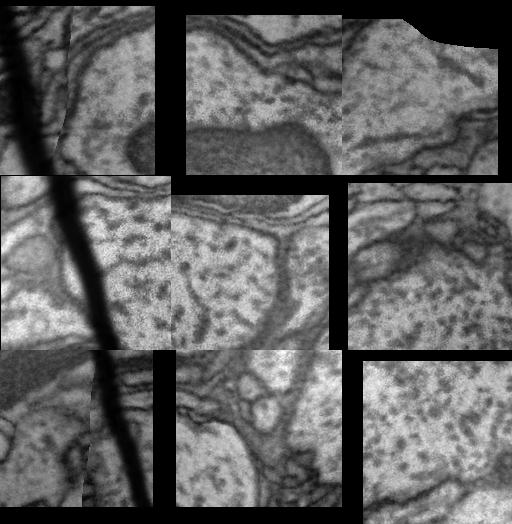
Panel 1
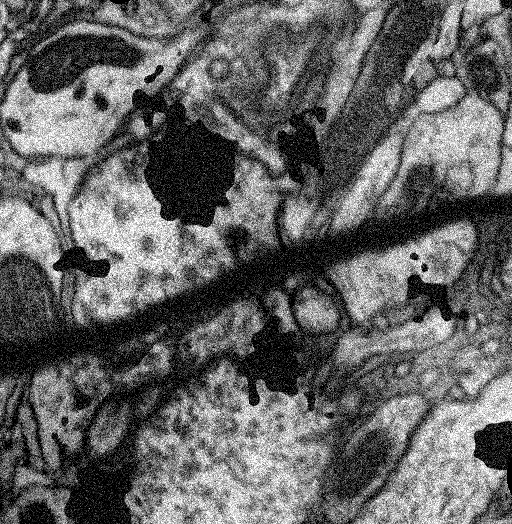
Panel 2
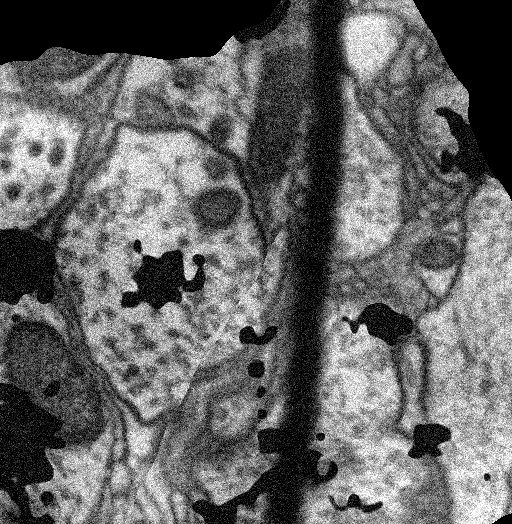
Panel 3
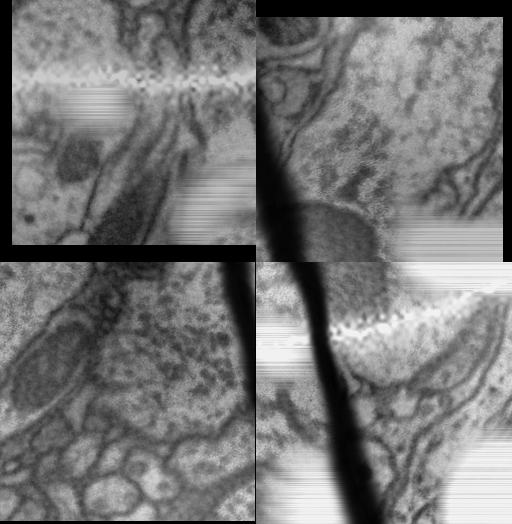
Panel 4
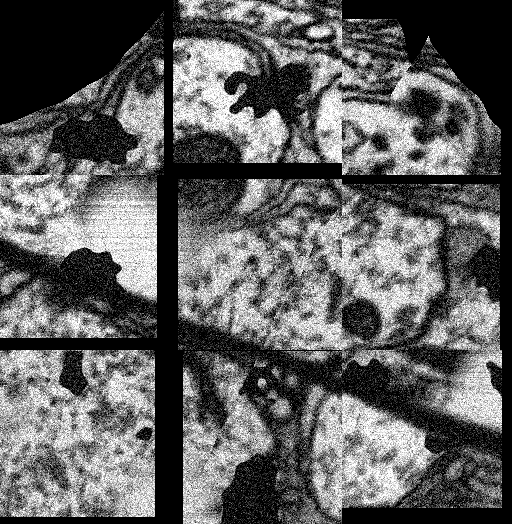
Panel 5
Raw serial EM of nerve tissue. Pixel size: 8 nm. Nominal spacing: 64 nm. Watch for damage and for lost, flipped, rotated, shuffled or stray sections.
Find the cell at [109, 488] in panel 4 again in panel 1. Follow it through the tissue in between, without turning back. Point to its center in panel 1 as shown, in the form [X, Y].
[267, 413]

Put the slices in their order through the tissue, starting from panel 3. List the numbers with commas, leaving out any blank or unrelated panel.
3, 5, 1, 2, 4

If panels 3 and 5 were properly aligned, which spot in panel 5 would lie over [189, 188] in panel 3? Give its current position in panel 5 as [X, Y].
[382, 292]

